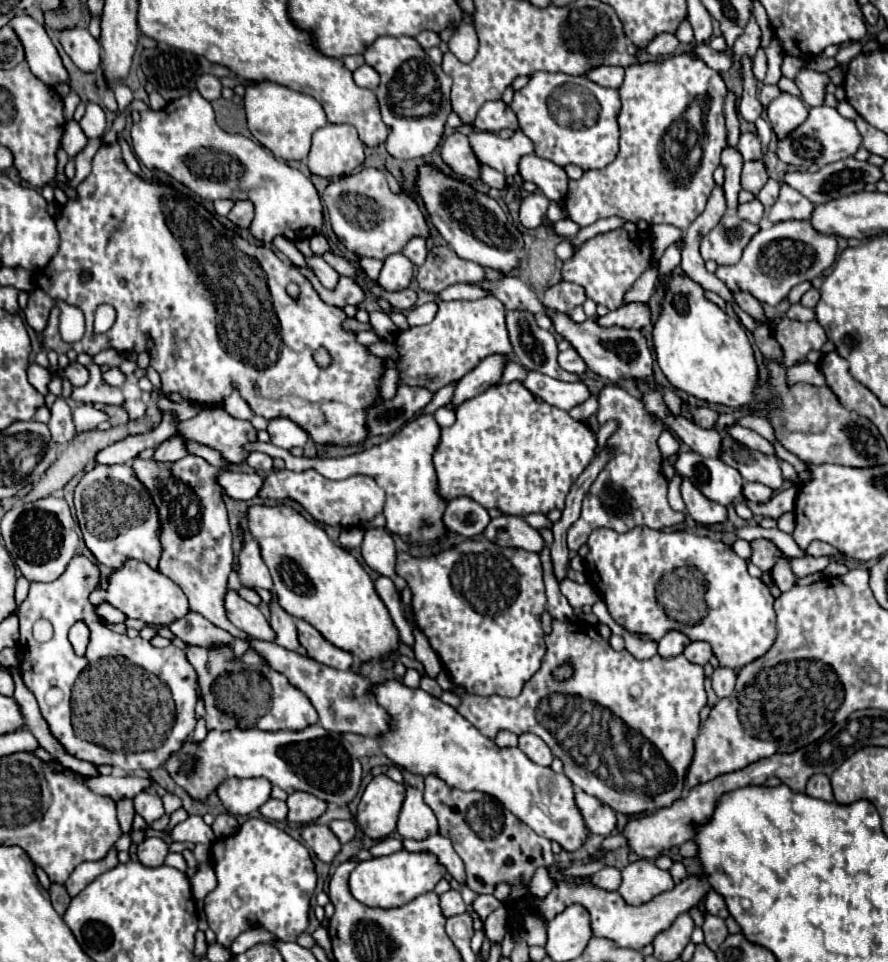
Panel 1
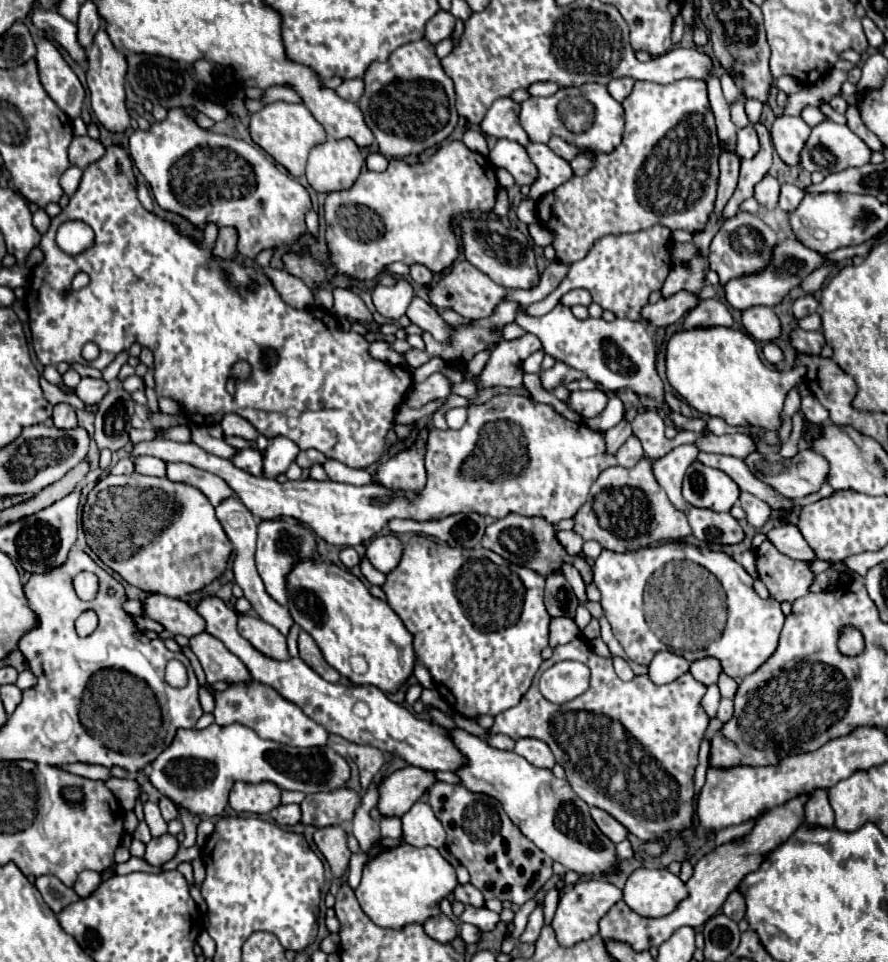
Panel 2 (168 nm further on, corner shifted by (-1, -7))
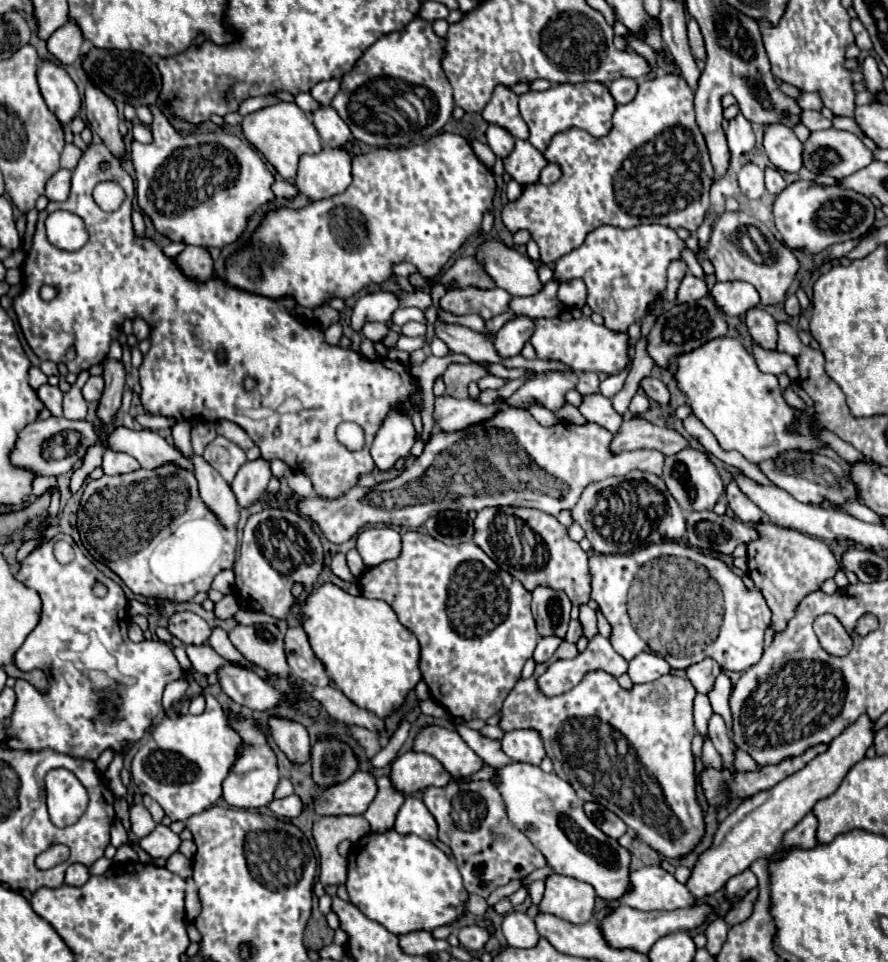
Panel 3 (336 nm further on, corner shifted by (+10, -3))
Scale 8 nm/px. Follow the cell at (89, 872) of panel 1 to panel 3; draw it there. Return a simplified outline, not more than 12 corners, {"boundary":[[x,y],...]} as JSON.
{"boundary":[[74,863],[66,871],[66,883],[80,887],[88,881],[88,867]]}

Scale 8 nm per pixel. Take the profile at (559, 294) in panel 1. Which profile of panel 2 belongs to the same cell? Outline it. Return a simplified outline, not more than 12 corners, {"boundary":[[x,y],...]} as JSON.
{"boundary":[[573,289],[563,295],[565,307],[591,305],[591,293],[587,289]]}

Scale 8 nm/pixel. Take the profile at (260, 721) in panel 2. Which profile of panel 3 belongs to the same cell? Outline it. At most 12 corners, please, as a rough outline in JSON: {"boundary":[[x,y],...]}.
{"boundary":[[272,715],[270,739],[294,763],[310,757],[310,735],[298,721]]}

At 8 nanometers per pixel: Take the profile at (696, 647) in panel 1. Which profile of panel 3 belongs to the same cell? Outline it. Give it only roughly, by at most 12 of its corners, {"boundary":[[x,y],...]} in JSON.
{"boundary":[[712,657],[686,669],[698,693],[708,693],[722,671]]}

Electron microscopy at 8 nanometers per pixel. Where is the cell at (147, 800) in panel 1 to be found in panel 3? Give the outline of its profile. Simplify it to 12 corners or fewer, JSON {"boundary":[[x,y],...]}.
{"boundary":[[142,803],[130,809],[132,831],[138,839],[152,833],[156,823]]}

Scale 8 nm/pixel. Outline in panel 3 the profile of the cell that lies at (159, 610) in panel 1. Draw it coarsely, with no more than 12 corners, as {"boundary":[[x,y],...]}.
{"boundary":[[192,611],[168,617],[168,631],[184,645],[208,641],[210,625]]}

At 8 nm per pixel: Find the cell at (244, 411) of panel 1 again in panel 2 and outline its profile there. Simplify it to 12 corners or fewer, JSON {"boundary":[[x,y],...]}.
{"boundary":[[235,413],[223,417],[223,435],[247,441],[259,437],[257,429]]}

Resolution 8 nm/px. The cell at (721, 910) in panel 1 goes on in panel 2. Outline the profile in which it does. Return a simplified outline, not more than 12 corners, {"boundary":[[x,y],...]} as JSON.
{"boundary":[[739,889],[727,897],[723,913],[737,923],[745,917]]}

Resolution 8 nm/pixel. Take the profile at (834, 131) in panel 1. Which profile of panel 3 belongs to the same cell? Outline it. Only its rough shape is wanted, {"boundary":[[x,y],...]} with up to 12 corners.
{"boundary":[[810,133],[802,159],[816,175],[844,177],[872,163],[856,135]]}

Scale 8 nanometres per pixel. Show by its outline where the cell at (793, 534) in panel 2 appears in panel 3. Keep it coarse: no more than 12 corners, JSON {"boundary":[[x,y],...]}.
{"boundary":[[714,511],[686,515],[692,547],[730,555],[758,531]]}

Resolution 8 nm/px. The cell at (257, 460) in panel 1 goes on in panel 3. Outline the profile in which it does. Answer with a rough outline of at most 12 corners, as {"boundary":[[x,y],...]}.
{"boundary":[[216,437],[202,457],[232,483],[248,461],[236,443]]}

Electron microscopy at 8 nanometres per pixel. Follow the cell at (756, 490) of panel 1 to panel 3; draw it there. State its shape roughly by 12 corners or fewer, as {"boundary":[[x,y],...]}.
{"boundary":[[728,483],[728,505],[740,521],[762,521],[764,511]]}

